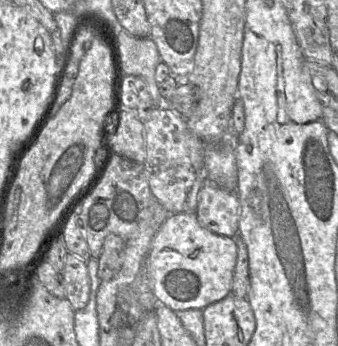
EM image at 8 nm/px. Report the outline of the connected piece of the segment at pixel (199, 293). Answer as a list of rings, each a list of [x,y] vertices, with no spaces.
[[[195,212],[171,213],[154,236],[148,255],[148,275],[152,291],[158,303],[174,311],[204,309],[231,293],[236,260],[235,238],[218,235],[203,227]]]

